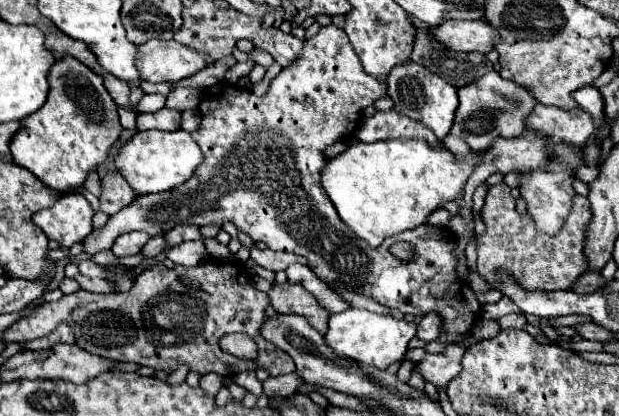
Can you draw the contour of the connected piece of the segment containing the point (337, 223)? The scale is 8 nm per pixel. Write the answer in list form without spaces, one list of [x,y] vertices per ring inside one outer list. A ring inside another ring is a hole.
[[[333,24],[321,28],[313,38],[303,42],[303,50],[297,60],[285,66],[271,80],[271,86],[263,96],[255,96],[253,92],[229,82],[213,84],[209,88],[209,94],[207,88],[201,90],[201,126],[191,132],[191,136],[203,152],[203,162],[197,166],[195,174],[179,188],[137,196],[127,208],[113,214],[103,228],[93,230],[89,236],[85,236],[83,252],[93,256],[101,250],[109,250],[117,236],[133,230],[157,236],[179,224],[223,226],[223,222],[233,222],[239,232],[249,234],[253,242],[265,242],[269,250],[285,250],[305,256],[307,266],[329,288],[351,290],[355,294],[369,296],[387,308],[395,308],[411,316],[427,316],[429,312],[435,312],[443,320],[437,342],[445,346],[459,342],[463,336],[471,334],[475,320],[479,322],[481,304],[469,284],[457,274],[457,238],[453,242],[451,230],[421,224],[413,230],[405,230],[397,236],[391,236],[379,248],[371,248],[365,240],[357,238],[345,222],[339,220],[333,202],[327,198],[319,184],[319,172],[327,162],[323,154],[325,146],[341,142],[345,136],[351,136],[355,126],[359,126],[361,122],[361,110],[383,96],[385,84],[361,72],[361,64],[357,60],[357,54],[353,52],[353,46],[349,44],[349,38],[341,28]],[[401,240],[411,244],[411,260],[399,260],[391,254],[389,248]]]

